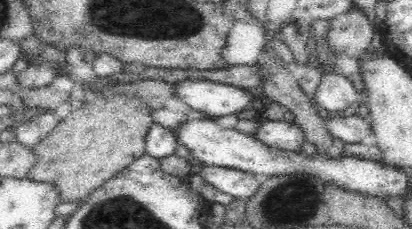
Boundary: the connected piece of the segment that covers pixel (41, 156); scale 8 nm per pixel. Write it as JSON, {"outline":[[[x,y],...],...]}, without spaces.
{"outline":[[[98,93],[93,99],[82,105],[76,105],[74,110],[36,145],[32,152],[36,154],[36,165],[25,175],[30,181],[48,182],[60,190],[59,202],[73,202],[86,199],[95,189],[107,182],[113,175],[123,170],[129,163],[145,154],[145,141],[148,129],[154,125],[152,109],[140,100],[140,97],[128,94],[104,94]]]}

